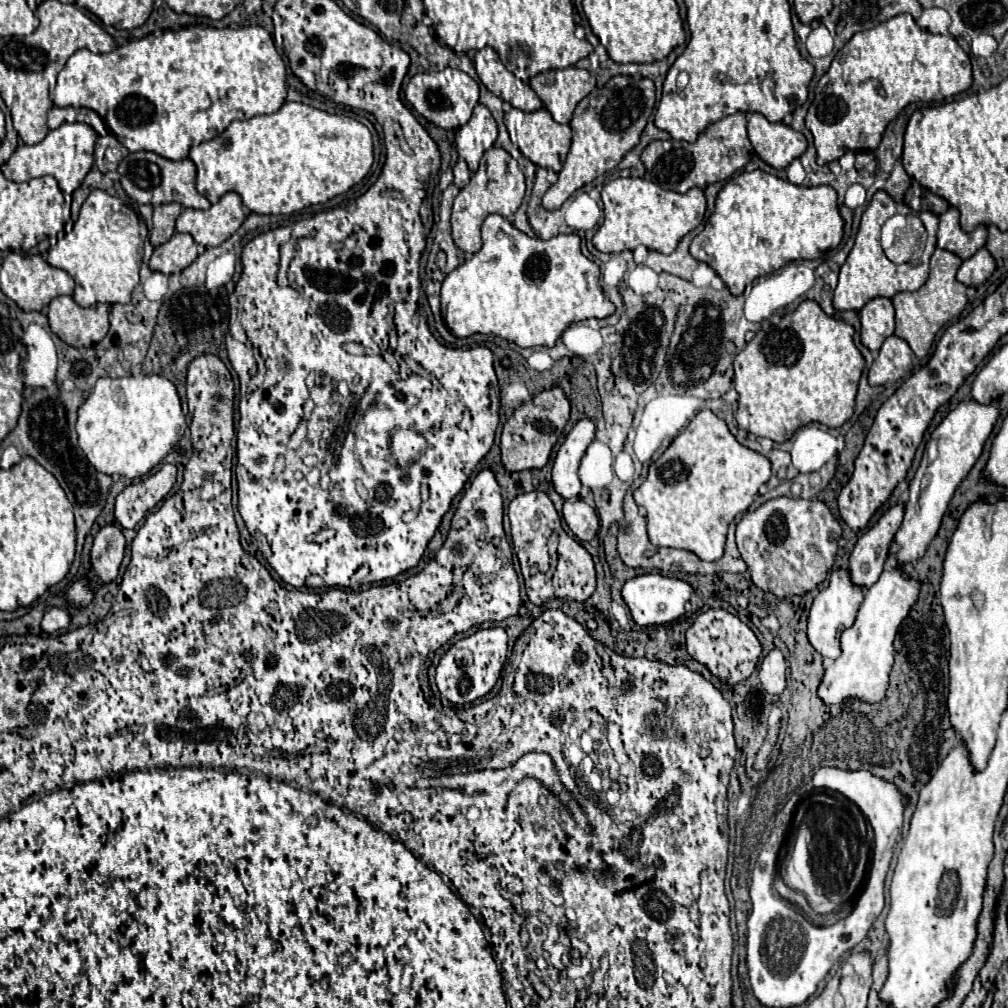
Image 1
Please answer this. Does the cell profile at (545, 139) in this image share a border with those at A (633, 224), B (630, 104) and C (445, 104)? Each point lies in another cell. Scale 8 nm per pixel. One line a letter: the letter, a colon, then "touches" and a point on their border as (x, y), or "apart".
A: apart
B: touches (569, 148)
C: apart

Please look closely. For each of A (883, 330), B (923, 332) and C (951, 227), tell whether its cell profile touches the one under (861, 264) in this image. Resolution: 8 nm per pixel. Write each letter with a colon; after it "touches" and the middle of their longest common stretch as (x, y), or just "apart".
A: touches (875, 297)
B: touches (924, 283)
C: touches (937, 230)

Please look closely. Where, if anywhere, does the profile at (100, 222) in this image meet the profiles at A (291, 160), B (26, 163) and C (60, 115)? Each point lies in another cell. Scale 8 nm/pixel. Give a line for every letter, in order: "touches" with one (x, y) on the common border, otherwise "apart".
A: apart
B: touches (71, 230)
C: apart

